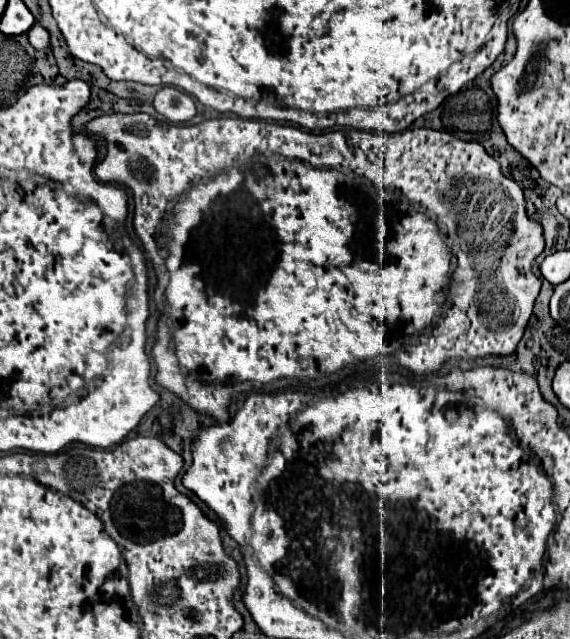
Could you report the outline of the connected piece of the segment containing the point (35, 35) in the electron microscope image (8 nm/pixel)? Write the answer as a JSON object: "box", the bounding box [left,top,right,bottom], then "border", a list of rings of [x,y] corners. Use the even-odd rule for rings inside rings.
{"box":[28,25,50,49],"border":[[[34,25],[30,31],[28,31],[28,41],[32,43],[32,47],[36,49],[46,49],[50,45],[50,35],[48,31],[42,27],[42,25]]]}

